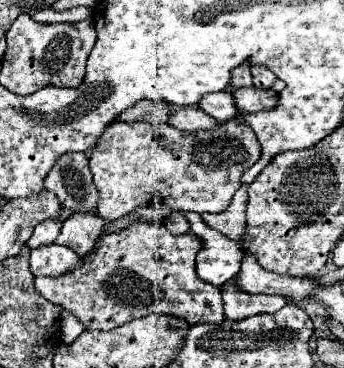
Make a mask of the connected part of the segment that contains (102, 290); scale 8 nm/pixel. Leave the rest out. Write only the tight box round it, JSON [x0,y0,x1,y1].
[35,222,225,332]

